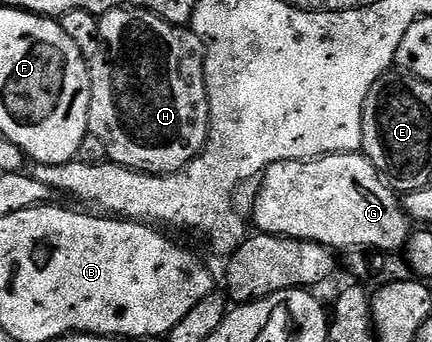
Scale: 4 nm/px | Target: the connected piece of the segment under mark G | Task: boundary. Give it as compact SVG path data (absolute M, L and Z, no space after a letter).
M363 152L359 153L331 153L329 157L318 157L315 161L279 161L270 166L270 168L264 170L262 176L259 178L258 186L260 185L260 190L256 193L256 198L252 201L252 217L250 213L250 221L252 221L257 226L255 227L261 233L269 233L275 237L289 237L290 239L298 239L299 241L317 241L320 245L326 245L329 249L333 251L339 251L339 249L344 249L343 251L400 251L405 248L408 244L408 238L410 236L410 222L408 220L408 214L405 213L401 198L397 196L393 190L389 189L387 185L384 184L384 178L376 172L376 168L372 166L372 161L365 157Z

